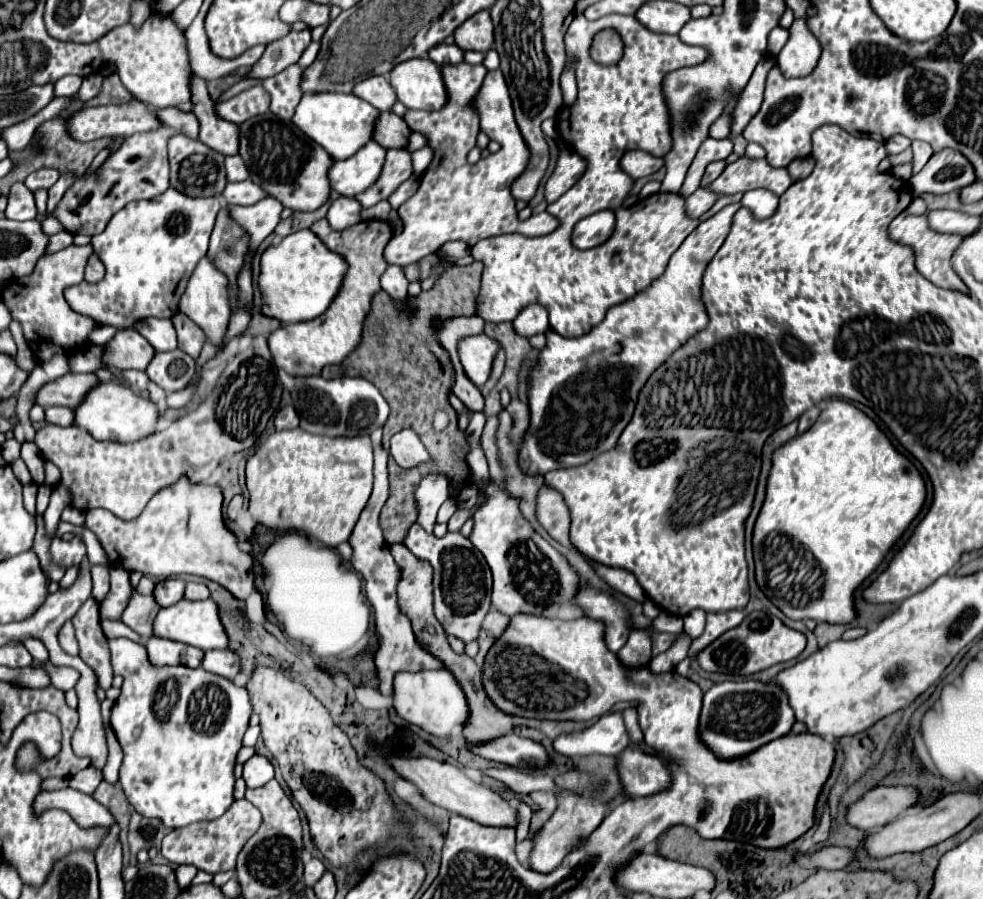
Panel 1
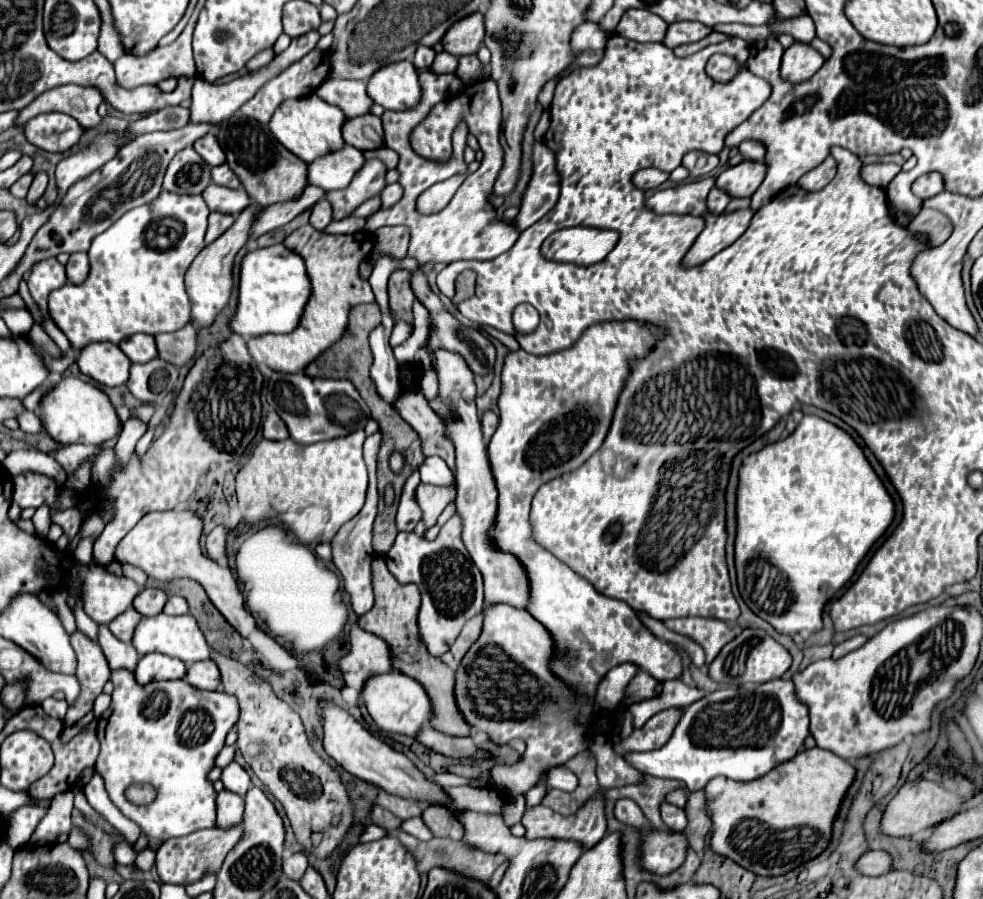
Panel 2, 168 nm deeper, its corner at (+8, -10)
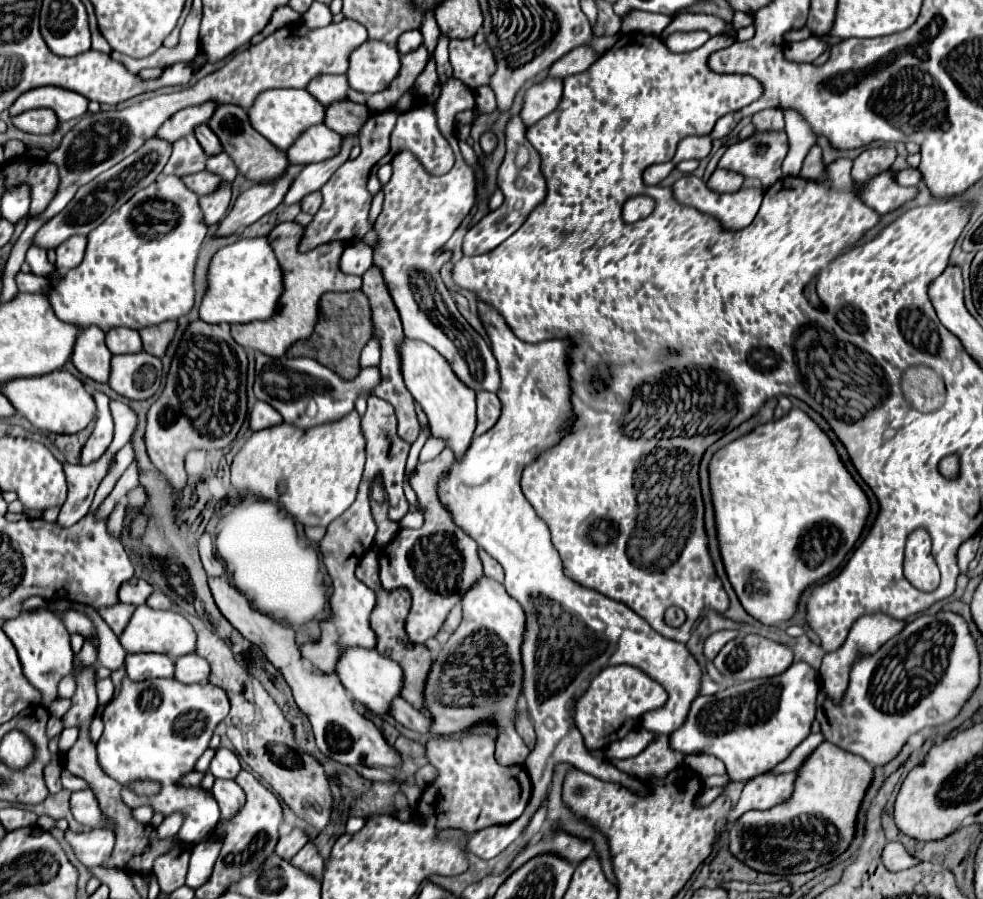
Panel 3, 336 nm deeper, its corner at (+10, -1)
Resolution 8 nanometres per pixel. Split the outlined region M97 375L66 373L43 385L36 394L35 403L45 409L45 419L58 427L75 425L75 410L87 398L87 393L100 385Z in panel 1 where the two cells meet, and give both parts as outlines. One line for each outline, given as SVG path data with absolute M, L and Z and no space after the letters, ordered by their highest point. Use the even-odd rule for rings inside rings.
M66 373L59 379L43 385L36 394L35 403L44 408L63 406L77 410L77 407L87 398L87 393L100 385L97 378L97 375L93 373Z
M63 406L47 407L45 410L46 422L58 427L72 427L75 425L75 410Z

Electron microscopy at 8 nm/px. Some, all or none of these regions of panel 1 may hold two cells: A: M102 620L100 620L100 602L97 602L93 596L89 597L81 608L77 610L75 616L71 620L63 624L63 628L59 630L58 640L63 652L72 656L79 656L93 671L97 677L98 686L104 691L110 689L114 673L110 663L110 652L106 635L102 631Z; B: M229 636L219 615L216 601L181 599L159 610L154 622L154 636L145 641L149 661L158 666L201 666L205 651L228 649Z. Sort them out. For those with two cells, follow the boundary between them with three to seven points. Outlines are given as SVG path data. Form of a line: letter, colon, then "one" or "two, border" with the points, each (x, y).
A: two, border (71, 620), (77, 642), (78, 655)
B: two, border (154, 636), (157, 635), (185, 642), (192, 646), (197, 646), (204, 651)

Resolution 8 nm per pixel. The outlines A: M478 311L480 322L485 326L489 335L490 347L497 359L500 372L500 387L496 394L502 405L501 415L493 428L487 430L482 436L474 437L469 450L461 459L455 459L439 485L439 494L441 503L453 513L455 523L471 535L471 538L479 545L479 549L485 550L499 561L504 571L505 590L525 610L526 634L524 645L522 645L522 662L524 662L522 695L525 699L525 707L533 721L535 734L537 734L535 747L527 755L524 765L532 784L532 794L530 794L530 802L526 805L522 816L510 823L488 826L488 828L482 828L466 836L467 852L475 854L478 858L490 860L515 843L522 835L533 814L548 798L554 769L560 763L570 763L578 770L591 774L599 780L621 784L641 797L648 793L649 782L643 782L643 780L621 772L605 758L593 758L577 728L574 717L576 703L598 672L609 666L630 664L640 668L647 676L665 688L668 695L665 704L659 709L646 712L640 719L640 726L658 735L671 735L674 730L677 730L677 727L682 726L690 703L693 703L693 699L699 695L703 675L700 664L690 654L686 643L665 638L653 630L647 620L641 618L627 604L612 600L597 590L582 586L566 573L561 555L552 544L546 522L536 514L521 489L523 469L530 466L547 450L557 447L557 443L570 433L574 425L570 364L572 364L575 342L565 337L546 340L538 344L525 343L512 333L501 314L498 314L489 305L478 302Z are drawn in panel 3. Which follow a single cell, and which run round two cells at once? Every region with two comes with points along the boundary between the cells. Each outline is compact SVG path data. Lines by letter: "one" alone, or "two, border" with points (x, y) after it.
A: one

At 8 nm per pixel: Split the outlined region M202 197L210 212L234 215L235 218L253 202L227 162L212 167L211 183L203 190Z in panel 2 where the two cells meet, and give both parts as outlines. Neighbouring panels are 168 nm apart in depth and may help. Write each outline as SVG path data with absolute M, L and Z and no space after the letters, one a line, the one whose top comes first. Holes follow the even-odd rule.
M227 162L212 167L211 182L215 183L215 185L229 187L229 189L242 188L239 178L237 178L235 172L231 171L229 166L227 165Z
M212 182L203 190L202 197L210 212L234 215L235 218L253 202L244 188L229 189Z

